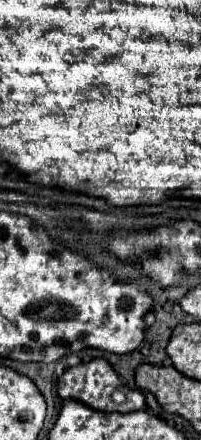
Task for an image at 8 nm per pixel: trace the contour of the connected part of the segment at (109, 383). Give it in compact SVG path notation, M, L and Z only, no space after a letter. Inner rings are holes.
M98 357L92 359L90 363L80 363L76 367L70 367L62 373L62 377L58 379L58 395L62 399L76 399L82 401L86 405L90 405L92 409L100 409L100 411L120 411L120 413L128 413L128 411L138 411L146 407L146 399L140 391L130 389L126 385L120 383L118 373L112 369L112 365Z

